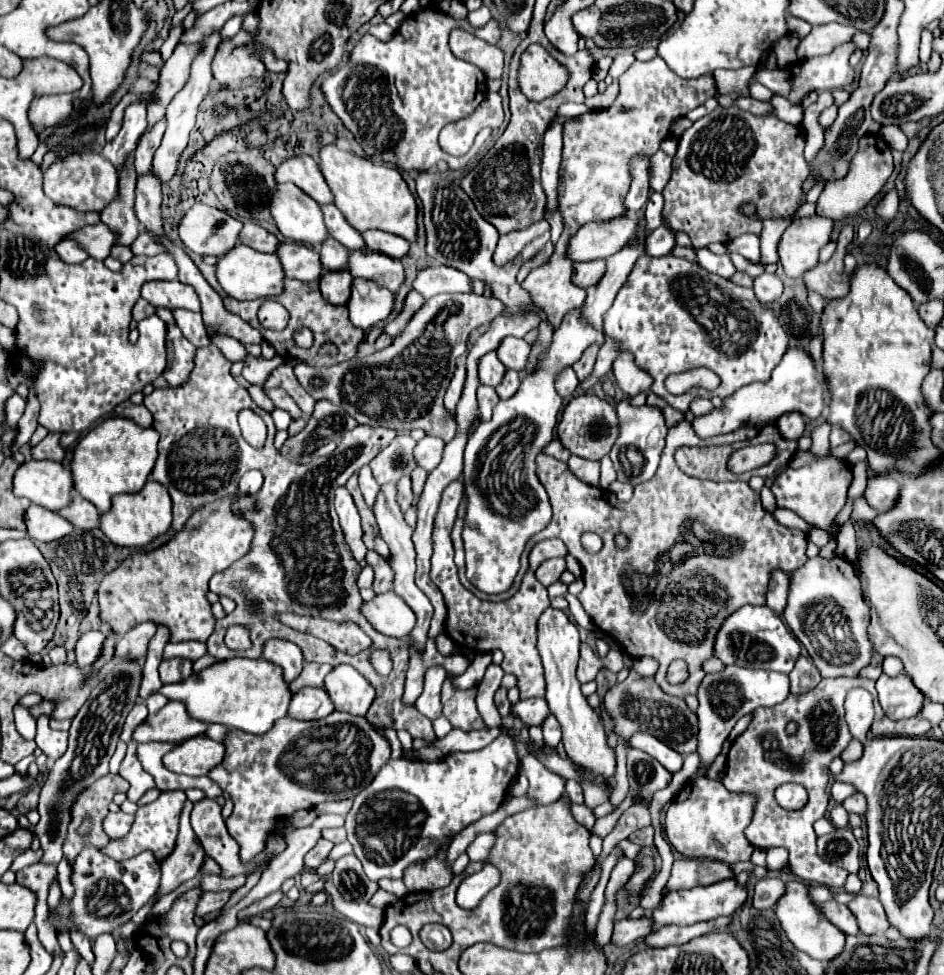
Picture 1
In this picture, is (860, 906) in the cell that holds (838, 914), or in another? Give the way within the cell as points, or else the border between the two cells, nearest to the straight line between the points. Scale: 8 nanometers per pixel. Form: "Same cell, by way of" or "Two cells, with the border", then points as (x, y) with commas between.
Two cells, with the border (846, 906), (853, 913), (853, 918), (857, 919), (858, 927), (860, 928), (861, 932)

